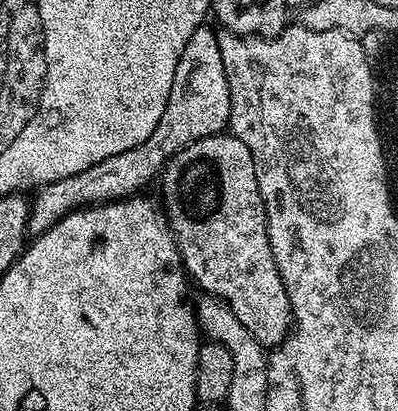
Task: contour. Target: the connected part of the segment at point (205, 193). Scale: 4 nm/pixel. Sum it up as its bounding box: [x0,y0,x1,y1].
[160,131,292,347]

